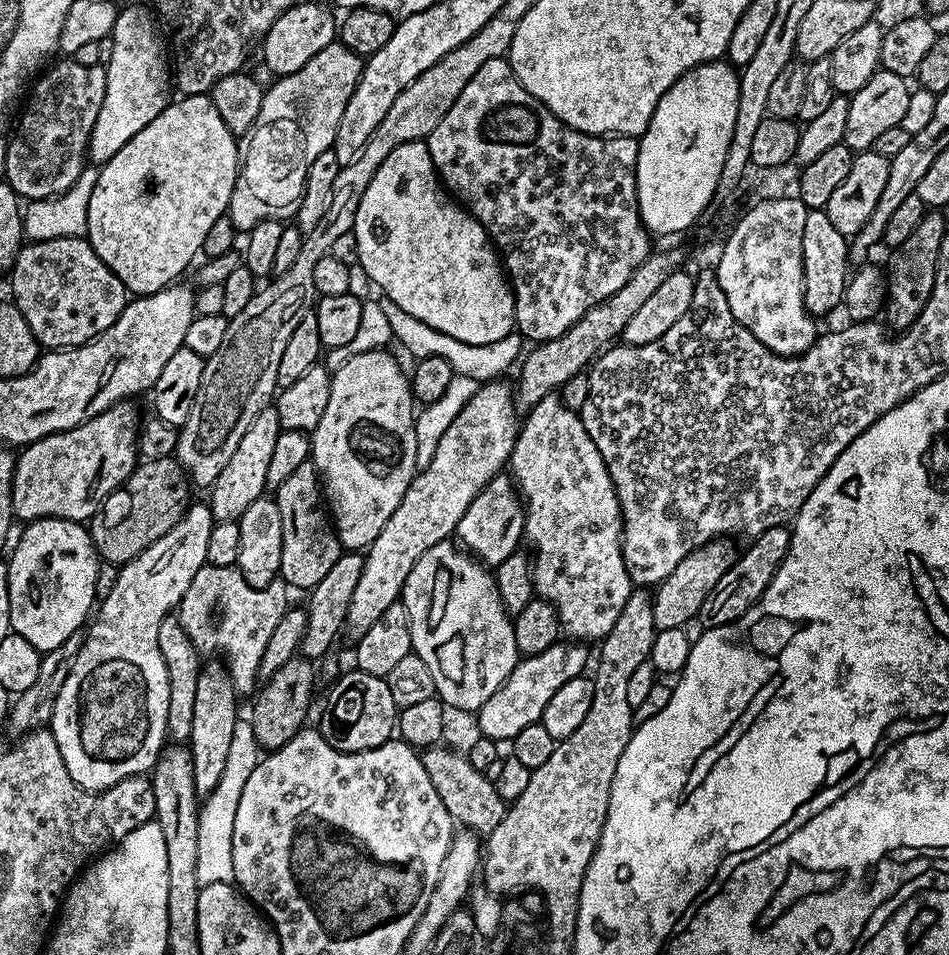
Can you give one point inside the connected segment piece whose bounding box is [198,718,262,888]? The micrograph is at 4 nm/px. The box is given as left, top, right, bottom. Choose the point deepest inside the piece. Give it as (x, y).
(216, 822)

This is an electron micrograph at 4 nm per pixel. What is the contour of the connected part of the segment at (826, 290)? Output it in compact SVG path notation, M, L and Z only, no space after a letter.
M810 210L802 230L802 266L804 267L804 305L813 318L839 309L844 303L844 291L850 275L850 240L838 234L830 223L827 211Z

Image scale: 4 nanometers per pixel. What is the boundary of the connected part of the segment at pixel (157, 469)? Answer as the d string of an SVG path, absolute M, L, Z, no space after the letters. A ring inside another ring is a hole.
M172 456L137 463L126 483L105 498L104 506L90 521L97 557L109 564L123 566L142 554L142 550L158 542L162 534L183 518L190 503L188 488L190 481L184 474L184 468Z

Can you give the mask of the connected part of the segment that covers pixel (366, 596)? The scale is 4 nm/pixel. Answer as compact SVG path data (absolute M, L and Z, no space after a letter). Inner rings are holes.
M497 378L489 380L487 383L481 383L477 392L466 406L462 407L462 412L458 414L454 422L447 427L446 432L438 441L437 450L434 451L430 464L425 468L419 469L416 475L413 476L410 486L406 490L406 494L402 498L402 502L398 502L398 510L394 510L394 514L390 514L390 518L386 522L386 526L382 526L382 534L378 534L378 538L374 538L374 542L366 550L364 556L364 565L362 566L362 578L358 578L358 586L354 586L354 598L350 598L350 608L348 610L348 618L346 621L346 636L350 638L349 641L355 642L362 638L362 634L366 634L366 630L370 630L370 626L374 626L374 622L378 622L378 618L382 618L382 614L386 614L386 610L390 610L390 606L397 603L401 599L404 591L404 583L410 574L410 570L414 570L414 562L418 562L418 558L422 558L422 554L426 554L426 550L430 550L430 546L441 544L443 540L449 539L455 533L458 522L462 518L462 514L466 514L466 506L470 506L470 502L474 502L474 498L478 498L478 494L482 489L498 475L501 475L500 468L509 463L512 459L512 451L514 450L514 442L516 441L516 434L518 431L518 408L514 403L514 388L511 383L503 384L503 379Z

